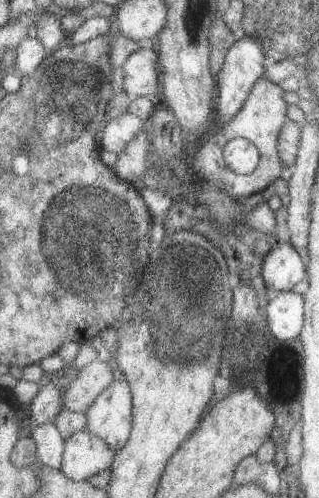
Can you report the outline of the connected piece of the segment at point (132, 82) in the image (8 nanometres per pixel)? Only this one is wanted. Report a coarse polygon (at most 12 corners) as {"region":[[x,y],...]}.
{"region":[[156,51],[126,57],[122,93],[158,97]]}

